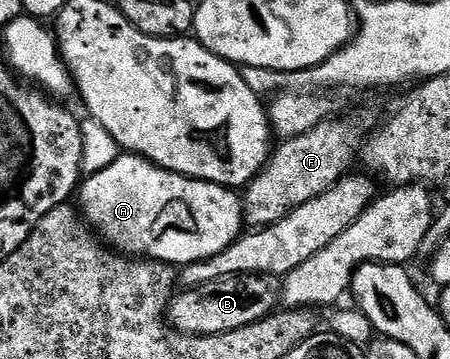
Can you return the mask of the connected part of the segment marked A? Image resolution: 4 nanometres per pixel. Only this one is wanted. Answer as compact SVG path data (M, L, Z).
M119 155L106 169L87 175L80 184L81 196L80 212L87 225L111 249L134 258L157 260L171 266L199 264L232 246L244 232L242 202L237 191L158 168L143 156Z

